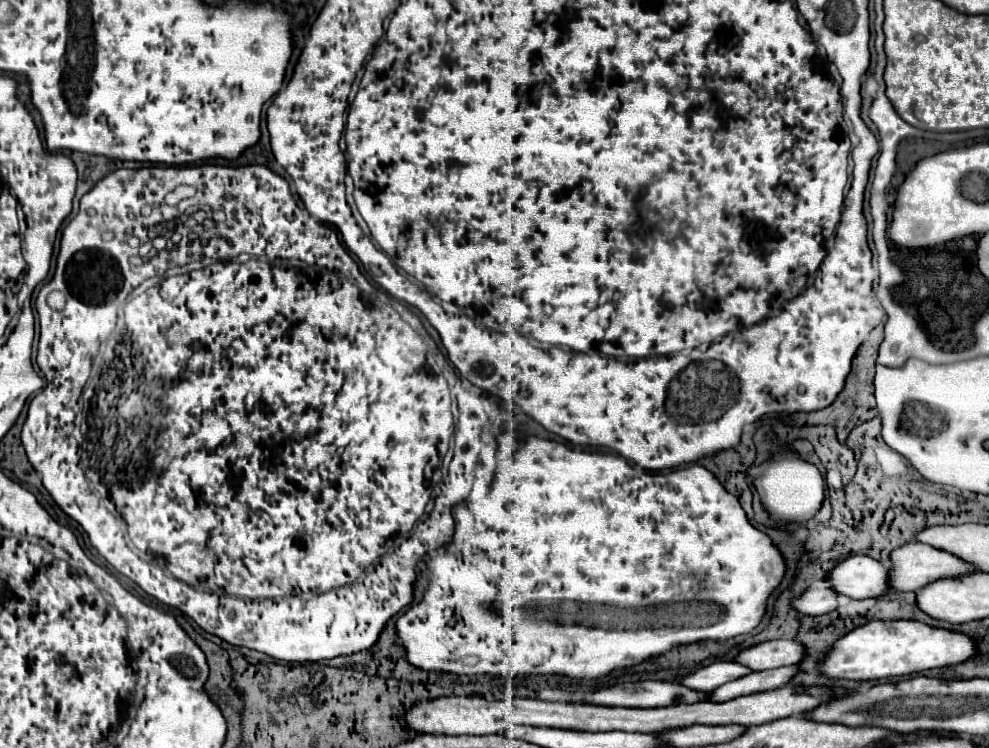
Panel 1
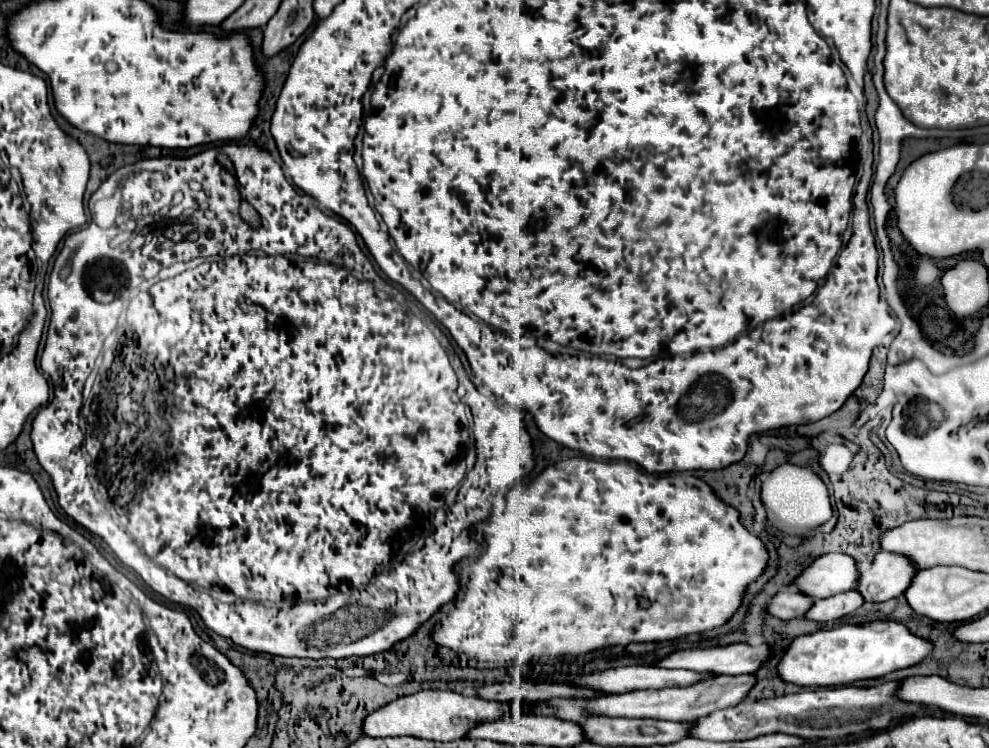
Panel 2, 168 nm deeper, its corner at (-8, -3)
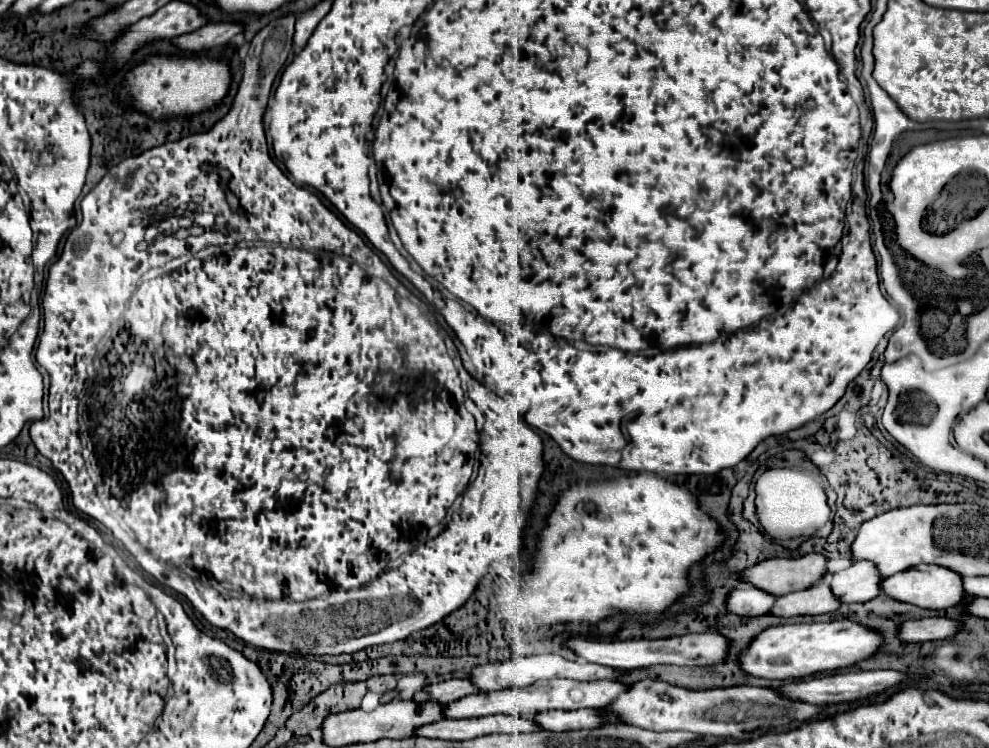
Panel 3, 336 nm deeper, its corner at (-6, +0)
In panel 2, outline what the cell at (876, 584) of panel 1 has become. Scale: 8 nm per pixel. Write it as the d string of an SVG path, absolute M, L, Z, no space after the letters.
M823 554L801 572L795 586L811 598L829 598L857 590L859 568L847 554Z

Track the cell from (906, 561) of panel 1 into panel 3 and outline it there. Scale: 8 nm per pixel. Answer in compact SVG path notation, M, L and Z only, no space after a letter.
M857 561L849 569L833 573L831 593L839 603L865 603L881 593L881 577L867 561Z

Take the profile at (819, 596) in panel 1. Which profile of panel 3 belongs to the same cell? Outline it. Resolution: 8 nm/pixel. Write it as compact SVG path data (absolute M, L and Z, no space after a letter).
M735 587L729 593L729 597L725 601L725 607L727 607L727 611L737 613L737 615L757 617L757 615L769 613L769 609L773 607L773 601L775 601L773 595L769 595L765 591L759 591L755 587L751 587L751 589Z

